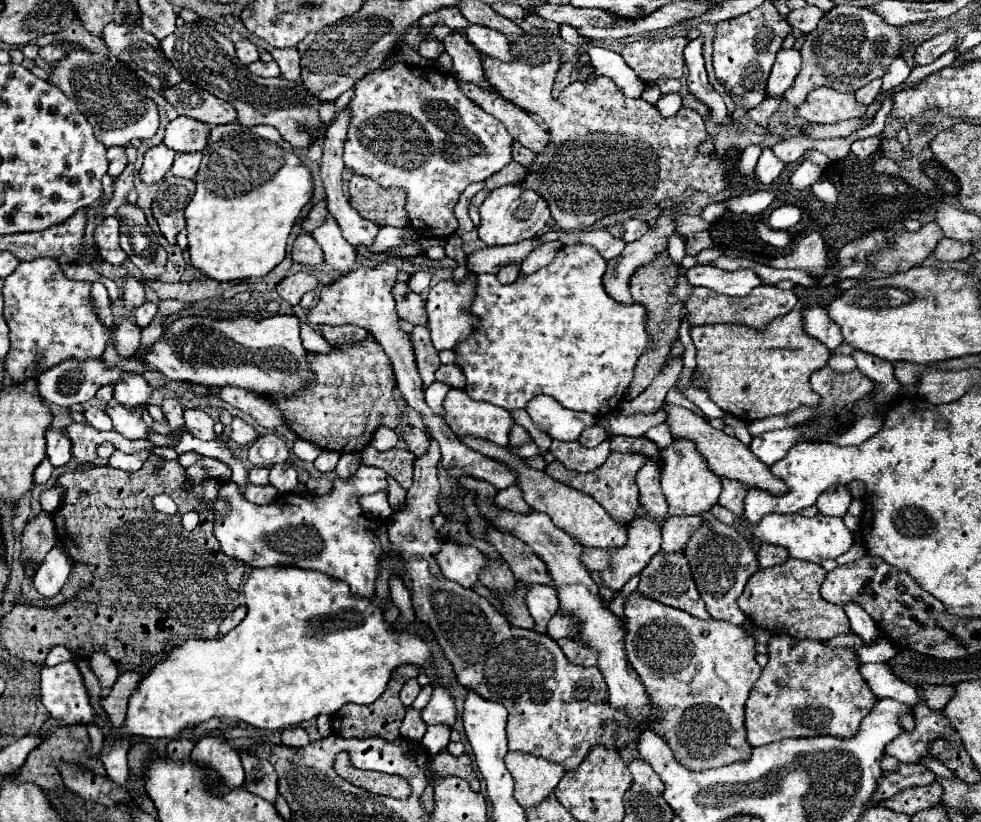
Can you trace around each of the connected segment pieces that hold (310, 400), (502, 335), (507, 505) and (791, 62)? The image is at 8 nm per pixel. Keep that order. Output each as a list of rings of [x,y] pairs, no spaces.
[[[373,335],[361,343],[335,347],[331,353],[307,353],[313,373],[309,389],[291,395],[269,395],[271,403],[281,411],[285,425],[301,439],[321,449],[337,453],[359,453],[373,439],[379,425],[399,427],[403,411],[395,401],[395,373],[391,359]]]
[[[571,245],[571,247],[561,247],[555,255],[555,259],[531,273],[531,275],[525,275],[525,277],[519,277],[515,283],[511,285],[501,285],[497,281],[495,275],[477,275],[477,287],[475,287],[475,297],[471,301],[471,315],[475,315],[479,319],[479,323],[475,325],[475,331],[473,335],[469,335],[467,339],[461,339],[455,347],[455,365],[461,367],[465,379],[467,379],[467,385],[465,385],[465,391],[477,399],[477,401],[489,401],[493,405],[499,405],[507,411],[511,411],[511,407],[525,407],[527,401],[531,401],[531,397],[537,397],[537,395],[549,395],[549,397],[555,397],[555,401],[559,401],[565,409],[573,409],[573,411],[583,411],[583,413],[591,413],[591,415],[609,415],[613,411],[617,411],[631,379],[633,379],[633,369],[637,365],[637,359],[641,357],[641,353],[647,349],[649,345],[649,337],[645,333],[645,309],[637,303],[633,305],[619,305],[617,301],[613,301],[605,291],[603,291],[603,285],[601,285],[601,277],[605,273],[605,265],[607,261],[597,253],[595,247],[591,245]]]
[[[517,485],[513,487],[507,487],[507,489],[501,489],[495,497],[495,503],[501,507],[501,509],[507,509],[507,511],[513,511],[513,513],[519,513],[519,515],[529,515],[533,509],[525,503],[523,499],[523,493]]]
[[[781,49],[775,59],[773,71],[767,81],[767,97],[783,97],[783,93],[793,85],[801,67],[801,55],[795,49]]]

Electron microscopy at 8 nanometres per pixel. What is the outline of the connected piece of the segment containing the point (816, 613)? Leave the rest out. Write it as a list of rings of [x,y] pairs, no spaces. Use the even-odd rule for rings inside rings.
[[[787,559],[783,565],[759,569],[745,585],[739,597],[739,607],[757,627],[771,629],[773,635],[789,635],[795,639],[833,639],[849,633],[849,619],[841,605],[823,601],[819,587],[825,581],[827,571],[813,561]],[[805,569],[805,571],[801,571]]]

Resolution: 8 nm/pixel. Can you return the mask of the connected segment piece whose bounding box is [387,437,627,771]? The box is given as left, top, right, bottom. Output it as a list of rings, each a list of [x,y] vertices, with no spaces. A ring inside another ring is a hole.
[[[431,437],[429,441],[429,451],[415,461],[415,481],[407,491],[405,509],[389,517],[387,533],[391,541],[391,555],[401,563],[399,573],[411,593],[415,615],[419,621],[431,627],[437,643],[443,647],[447,659],[455,669],[457,681],[465,689],[471,689],[489,701],[499,701],[505,705],[505,709],[509,711],[507,737],[511,751],[533,753],[555,761],[571,771],[579,767],[593,745],[607,745],[617,749],[627,747],[627,719],[623,717],[623,713],[615,713],[615,709],[611,709],[607,701],[607,685],[597,667],[579,667],[571,663],[553,639],[529,629],[513,627],[485,597],[443,577],[435,559],[443,545],[443,539],[433,527],[433,517],[439,513],[437,465],[441,461],[441,453],[439,443]]]

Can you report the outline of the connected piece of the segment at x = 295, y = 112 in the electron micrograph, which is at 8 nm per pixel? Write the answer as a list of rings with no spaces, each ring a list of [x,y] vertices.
[[[191,23],[165,37],[161,41],[161,47],[167,59],[175,65],[177,71],[181,71],[187,81],[199,85],[199,89],[215,93],[215,97],[231,101],[239,113],[241,125],[273,125],[293,147],[307,147],[309,143],[313,143],[307,137],[307,125],[315,125],[315,121],[319,121],[319,101],[315,101],[315,97],[307,97],[307,93],[303,93],[303,85],[297,85],[283,77],[265,79],[251,75],[249,69],[237,59],[233,41],[229,41],[217,29],[205,27],[201,23]]]

